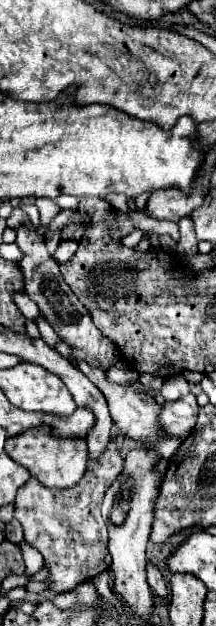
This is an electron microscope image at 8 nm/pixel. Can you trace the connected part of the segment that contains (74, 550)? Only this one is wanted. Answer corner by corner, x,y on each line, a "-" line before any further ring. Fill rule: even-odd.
108,441
100,459
88,459
84,479
80,479
76,487
52,489
44,487
36,477
30,477
28,483
20,487
16,497
16,519
24,529
24,541
42,553
48,567
46,583
54,593
72,591
78,583
92,581
110,567
108,531
106,521
100,515
100,505
106,489
122,473
122,463
124,459
120,457
116,443

